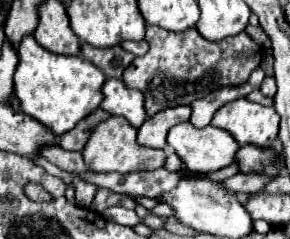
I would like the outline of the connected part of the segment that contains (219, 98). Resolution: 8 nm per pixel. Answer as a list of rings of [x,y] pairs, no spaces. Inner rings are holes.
[[[258,67],[252,75],[250,75],[250,81],[240,85],[240,87],[232,87],[232,89],[216,89],[216,93],[210,93],[208,97],[202,97],[202,99],[196,99],[192,103],[192,117],[190,117],[190,123],[194,127],[206,127],[214,113],[234,101],[234,99],[240,99],[240,97],[246,97],[250,91],[256,91],[260,87],[260,83],[264,81],[264,71]]]

